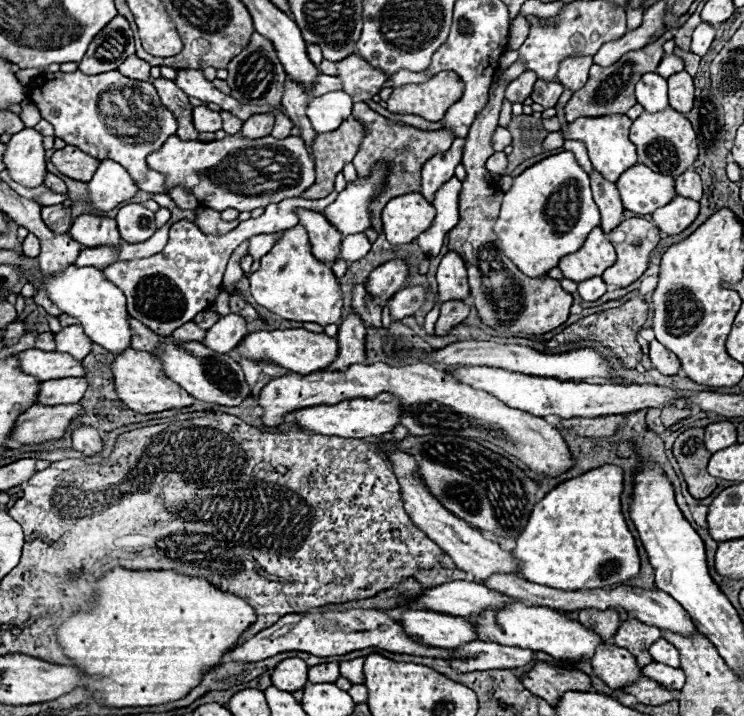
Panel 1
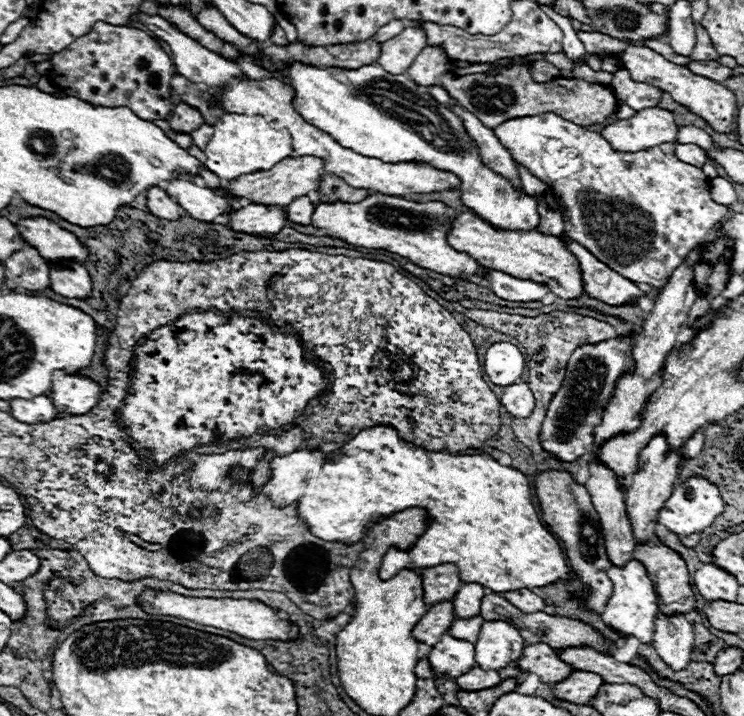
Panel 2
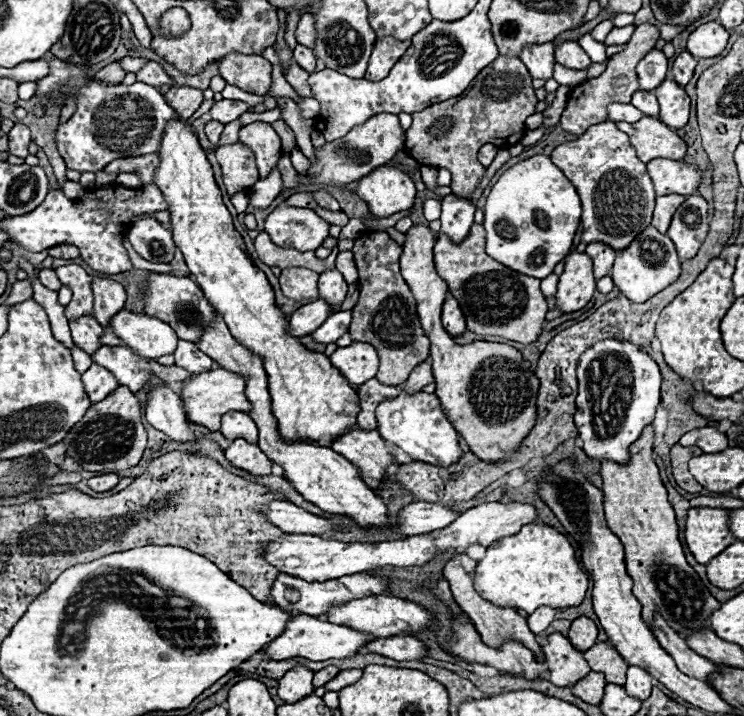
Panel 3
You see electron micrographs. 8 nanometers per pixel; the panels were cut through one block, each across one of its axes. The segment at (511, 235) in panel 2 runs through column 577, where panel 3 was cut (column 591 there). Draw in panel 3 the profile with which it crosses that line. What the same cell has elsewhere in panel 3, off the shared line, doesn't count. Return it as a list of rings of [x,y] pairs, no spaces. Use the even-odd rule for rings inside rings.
[[[570,252],[566,256],[564,272],[560,274],[556,300],[562,312],[584,308],[596,292],[596,278],[592,274],[592,260],[586,252]]]

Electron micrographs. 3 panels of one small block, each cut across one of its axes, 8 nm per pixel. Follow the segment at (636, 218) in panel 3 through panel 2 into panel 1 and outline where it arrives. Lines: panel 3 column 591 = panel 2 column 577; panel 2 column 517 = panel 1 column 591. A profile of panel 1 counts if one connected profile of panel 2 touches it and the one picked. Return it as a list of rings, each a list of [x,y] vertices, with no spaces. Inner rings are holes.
[[[598,116],[598,118],[576,118],[572,124],[566,126],[566,138],[582,140],[588,148],[588,156],[596,170],[610,182],[616,182],[624,170],[628,170],[632,164],[636,164],[636,146],[628,138],[628,130],[632,126],[632,120],[624,116]]]

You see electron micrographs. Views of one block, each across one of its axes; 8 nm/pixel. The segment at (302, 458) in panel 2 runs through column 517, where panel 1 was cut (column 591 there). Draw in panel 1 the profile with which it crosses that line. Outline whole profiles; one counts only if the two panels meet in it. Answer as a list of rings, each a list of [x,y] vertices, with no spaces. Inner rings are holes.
[[[604,464],[600,468],[594,468],[594,470],[588,470],[586,474],[578,476],[578,478],[572,478],[572,480],[566,480],[562,484],[558,484],[554,490],[550,490],[532,510],[532,516],[524,528],[524,532],[516,538],[518,546],[514,548],[514,556],[520,558],[522,566],[520,566],[520,574],[530,580],[530,582],[536,582],[536,584],[542,584],[542,586],[552,586],[556,590],[594,590],[594,588],[604,588],[604,586],[612,586],[612,584],[622,584],[626,580],[632,580],[640,574],[640,556],[638,556],[638,548],[636,548],[636,542],[634,542],[634,536],[626,524],[626,518],[622,514],[622,506],[620,506],[620,496],[622,496],[622,490],[624,490],[624,472],[620,468],[616,468],[614,464]]]

